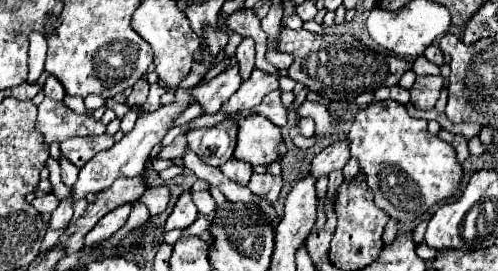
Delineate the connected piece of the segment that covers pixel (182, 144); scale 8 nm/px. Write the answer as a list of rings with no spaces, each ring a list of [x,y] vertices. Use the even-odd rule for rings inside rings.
[[[181,133],[171,145],[167,145],[167,147],[163,147],[163,151],[157,155],[157,159],[181,159],[185,153],[189,151],[189,145],[187,145],[187,139],[185,139],[185,135]]]

